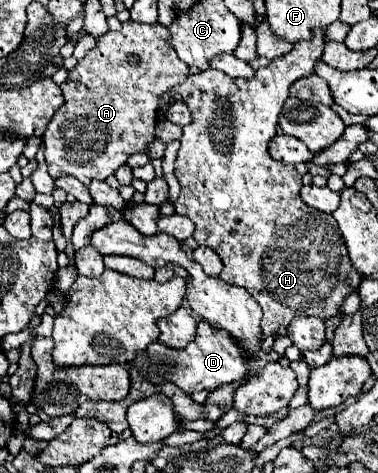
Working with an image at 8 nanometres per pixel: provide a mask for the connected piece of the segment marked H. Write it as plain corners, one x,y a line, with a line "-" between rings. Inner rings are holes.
316,28
310,40
296,42
288,54
274,58
266,68
256,70
256,76
250,80
230,78
224,72
210,68
190,74
184,84
174,88
192,110
192,124
184,128
180,138
182,146
176,158
174,174
182,194
174,202
174,208
194,222
196,242
212,248
220,256
224,264
220,278
228,284
244,286
262,306
264,334
274,334
296,316
316,316
322,320
336,316
344,298
360,284
360,272
356,272
348,260
348,250
334,216
308,208
300,198
302,176
294,166
280,164
268,154
268,142
276,134
278,114
288,98
290,84
312,74
314,64
322,56
322,48
324,30

